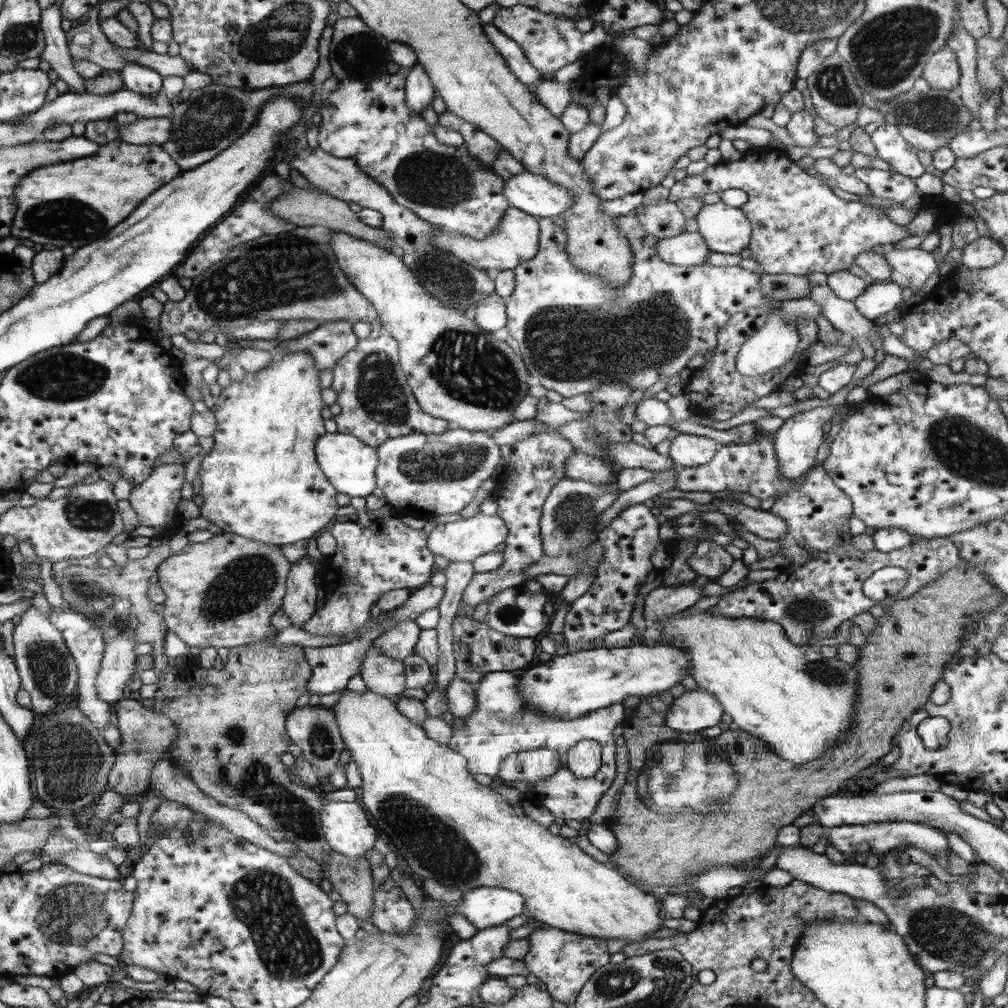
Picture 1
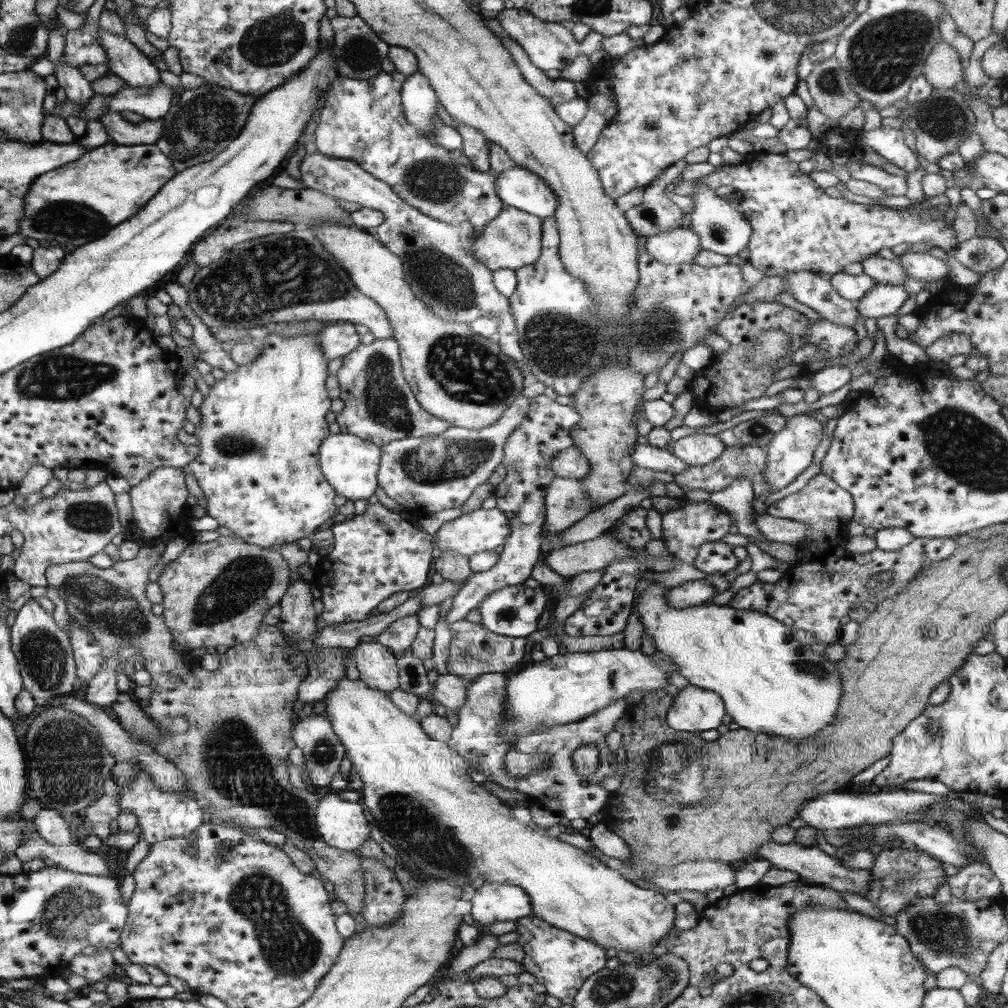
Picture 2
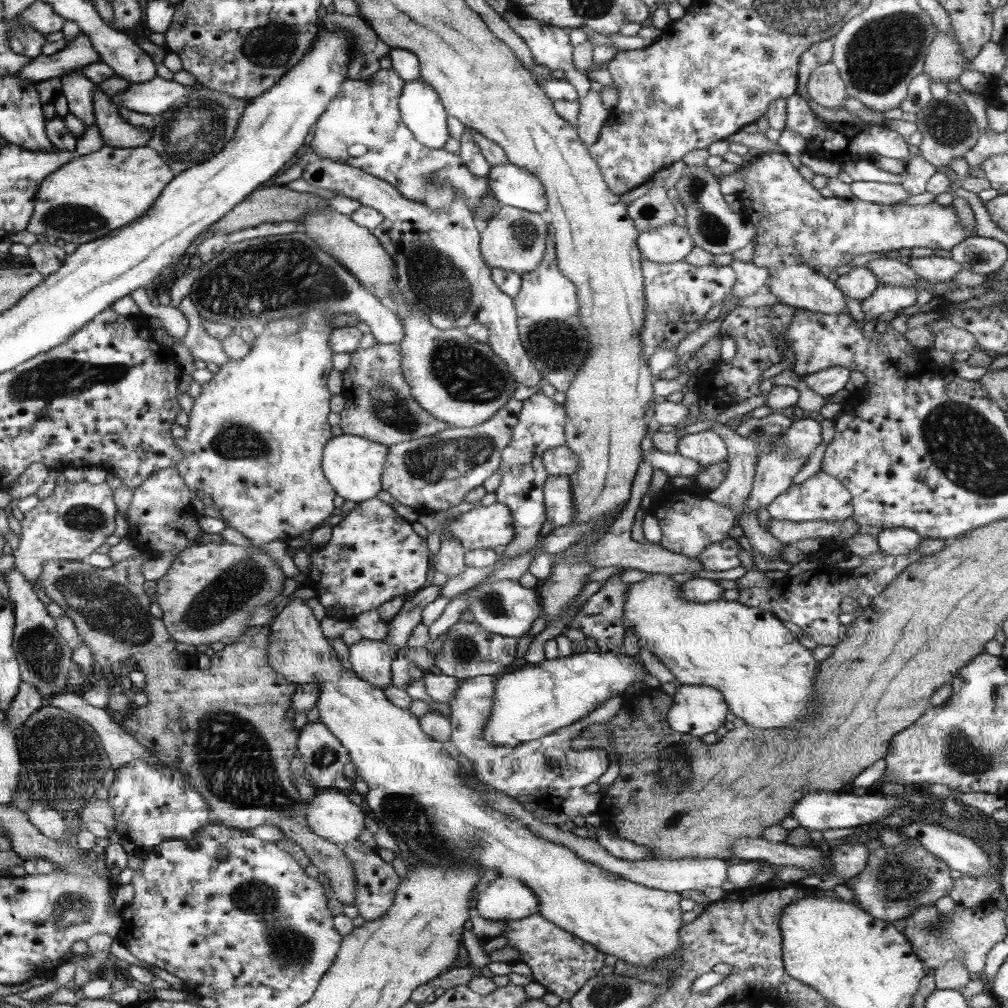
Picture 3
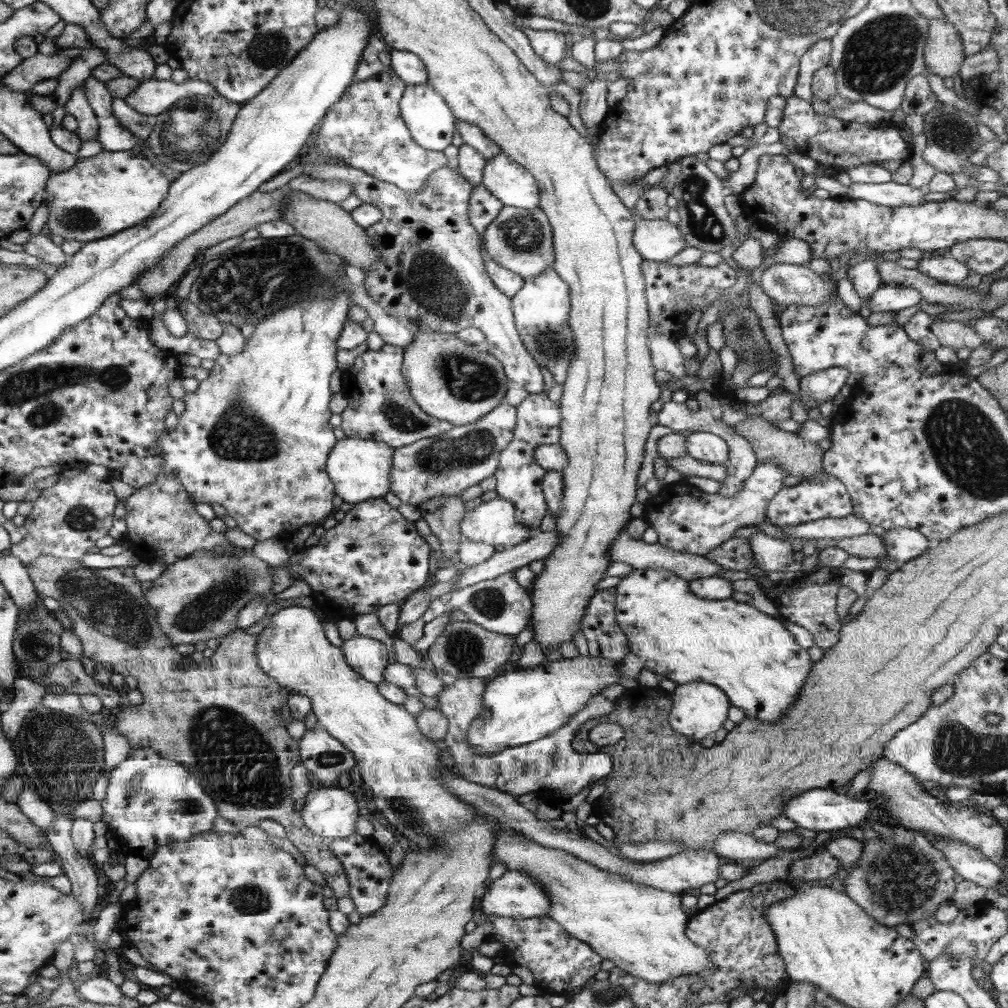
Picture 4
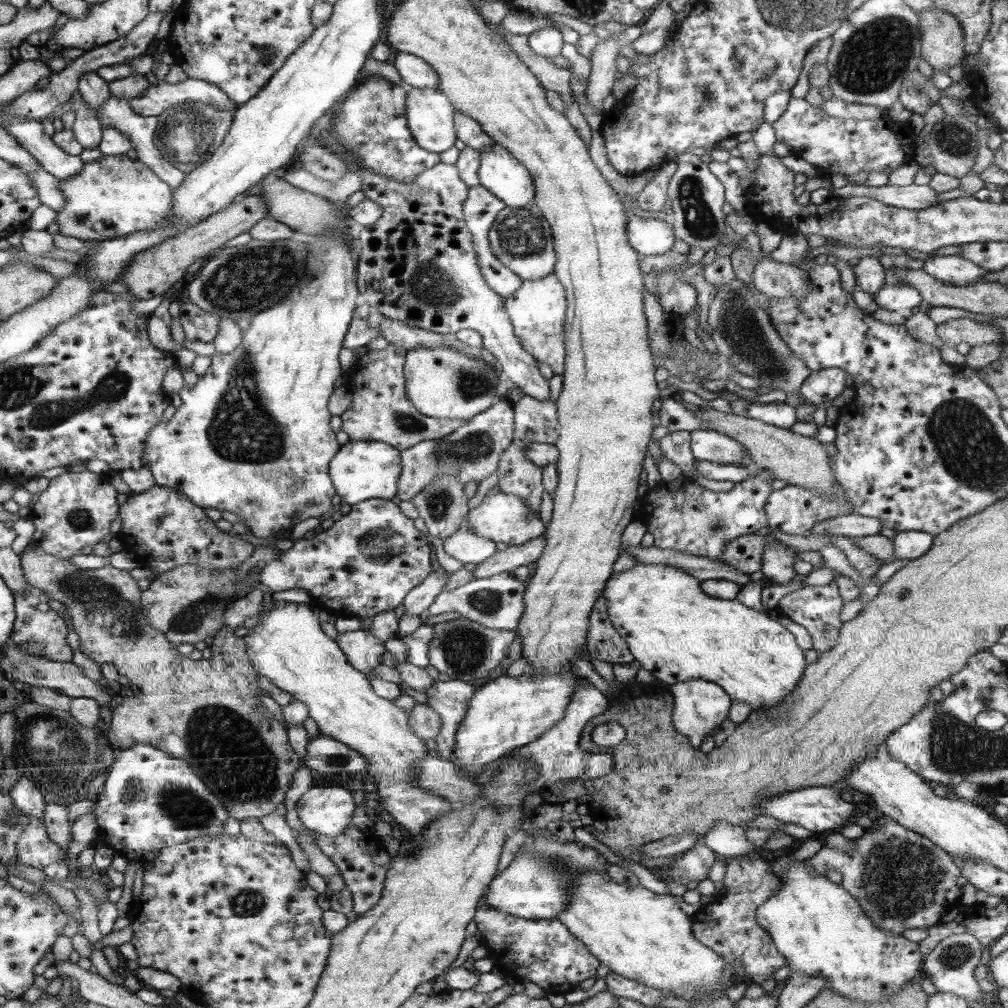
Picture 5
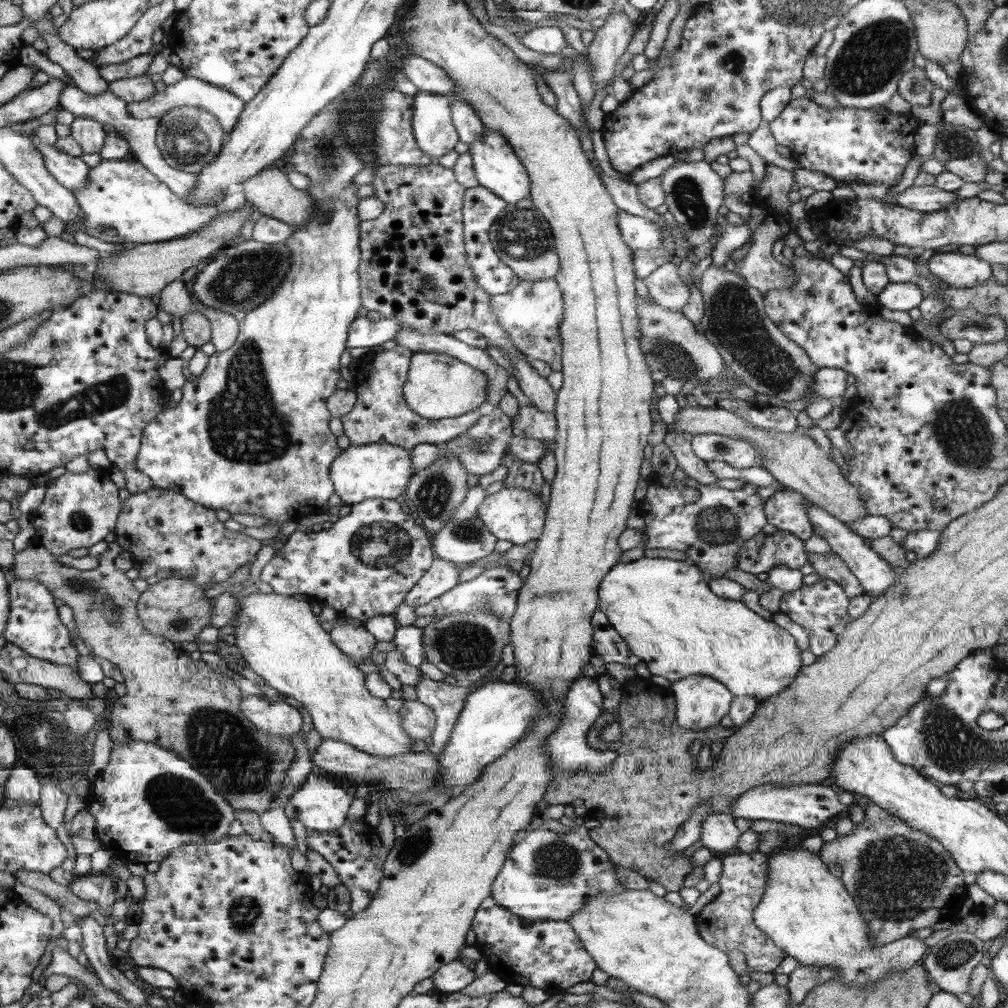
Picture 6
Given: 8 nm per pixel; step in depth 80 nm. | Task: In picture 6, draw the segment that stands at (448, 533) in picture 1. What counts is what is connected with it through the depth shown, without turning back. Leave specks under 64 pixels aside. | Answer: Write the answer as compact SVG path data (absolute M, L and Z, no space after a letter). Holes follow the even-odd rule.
M504 487L500 492L484 498L484 502L478 508L478 517L488 527L488 531L496 537L497 541L507 540L513 545L520 546L541 538L546 512L547 508L540 493Z

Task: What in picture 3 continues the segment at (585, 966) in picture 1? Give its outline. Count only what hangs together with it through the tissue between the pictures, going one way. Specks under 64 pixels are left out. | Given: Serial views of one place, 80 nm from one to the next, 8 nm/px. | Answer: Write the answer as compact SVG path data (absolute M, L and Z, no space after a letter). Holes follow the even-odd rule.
M540 913L520 920L506 920L505 923L506 928L501 936L508 938L508 946L520 952L520 962L529 966L533 981L542 985L547 993L560 996L561 1000L572 998L604 968L605 955L600 950L548 922Z

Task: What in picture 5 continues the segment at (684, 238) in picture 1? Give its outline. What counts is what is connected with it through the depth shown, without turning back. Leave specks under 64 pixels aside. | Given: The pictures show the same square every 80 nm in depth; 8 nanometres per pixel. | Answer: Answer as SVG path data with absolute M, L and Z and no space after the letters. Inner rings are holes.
M628 213L628 216L627 239L637 253L645 256L660 256L672 250L676 237L670 222L631 213Z

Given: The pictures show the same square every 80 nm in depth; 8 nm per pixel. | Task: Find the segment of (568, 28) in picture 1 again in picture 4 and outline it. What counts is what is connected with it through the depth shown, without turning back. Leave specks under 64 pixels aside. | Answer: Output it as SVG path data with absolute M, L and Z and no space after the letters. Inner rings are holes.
M522 28L526 34L534 53L544 60L544 63L558 67L564 58L568 57L565 34L554 32L554 30L532 30L532 28Z

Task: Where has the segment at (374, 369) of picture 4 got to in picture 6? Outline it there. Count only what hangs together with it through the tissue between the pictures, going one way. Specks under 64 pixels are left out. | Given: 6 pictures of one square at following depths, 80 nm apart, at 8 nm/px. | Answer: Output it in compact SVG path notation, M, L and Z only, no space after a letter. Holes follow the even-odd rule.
M396 345L390 350L382 349L371 353L356 364L353 391L357 394L357 399L353 409L340 417L343 422L343 434L348 436L352 445L384 441L410 450L417 444L440 445L458 437L482 416L479 410L473 410L456 418L440 420L430 420L420 416L403 396L413 353L408 347Z

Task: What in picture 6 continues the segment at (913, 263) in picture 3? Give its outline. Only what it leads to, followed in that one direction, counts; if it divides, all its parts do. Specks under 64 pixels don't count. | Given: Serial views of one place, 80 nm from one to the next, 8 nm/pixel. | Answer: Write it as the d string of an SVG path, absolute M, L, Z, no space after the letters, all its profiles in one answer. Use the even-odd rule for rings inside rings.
M936 252L929 258L928 271L950 287L973 287L993 278L992 268L975 254Z

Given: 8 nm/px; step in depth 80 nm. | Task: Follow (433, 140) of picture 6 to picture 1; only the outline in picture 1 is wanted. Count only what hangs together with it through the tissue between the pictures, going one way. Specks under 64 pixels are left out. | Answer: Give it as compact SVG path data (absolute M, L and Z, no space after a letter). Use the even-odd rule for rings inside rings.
M420 64L410 68L406 78L406 101L407 105L422 116L421 110L432 105L435 88L431 83L428 73Z

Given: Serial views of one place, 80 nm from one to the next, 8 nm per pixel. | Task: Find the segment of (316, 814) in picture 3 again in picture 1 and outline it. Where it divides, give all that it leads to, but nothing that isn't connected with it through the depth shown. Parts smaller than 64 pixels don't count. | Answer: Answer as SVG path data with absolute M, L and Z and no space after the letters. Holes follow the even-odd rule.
M329 802L322 808L323 833L340 854L362 858L374 848L376 829L358 802Z

